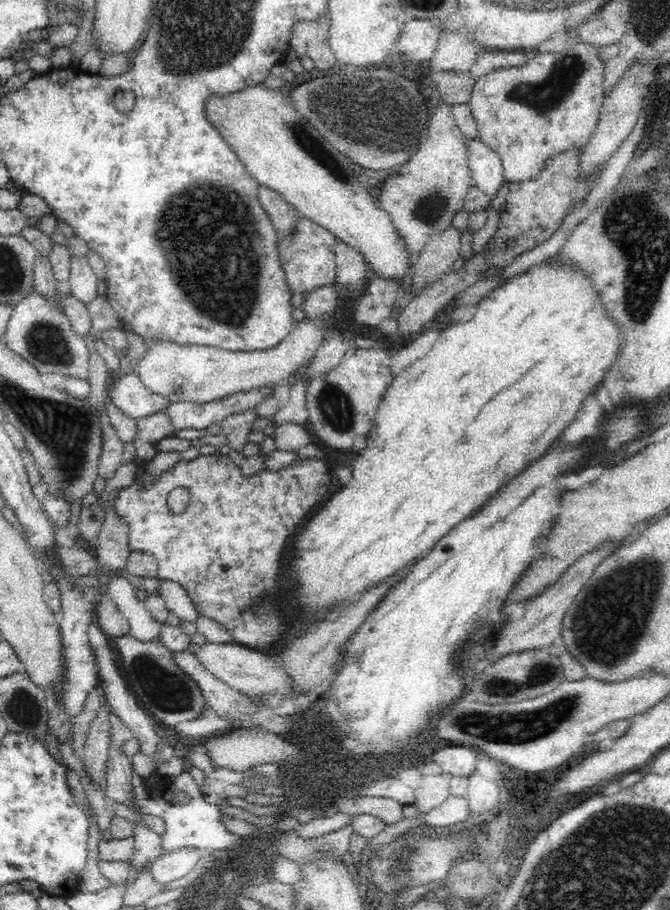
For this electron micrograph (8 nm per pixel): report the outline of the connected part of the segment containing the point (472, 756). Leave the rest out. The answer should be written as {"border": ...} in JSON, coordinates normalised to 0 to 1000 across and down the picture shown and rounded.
{"border":[[[670,820],[652,824],[646,836],[664,851],[681,855],[700,855],[710,846],[713,831],[707,824],[691,820]]]}

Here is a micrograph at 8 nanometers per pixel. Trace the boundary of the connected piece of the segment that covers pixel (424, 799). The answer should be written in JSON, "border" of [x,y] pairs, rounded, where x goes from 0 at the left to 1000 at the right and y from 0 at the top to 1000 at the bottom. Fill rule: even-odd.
{"border":[[[633,853],[627,864],[618,868],[625,892],[642,892],[642,890],[658,886],[672,874],[672,862],[663,853]]]}

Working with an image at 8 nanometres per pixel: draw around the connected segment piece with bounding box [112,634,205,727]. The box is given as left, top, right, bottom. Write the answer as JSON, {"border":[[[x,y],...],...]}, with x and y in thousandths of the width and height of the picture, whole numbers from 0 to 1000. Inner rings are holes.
{"border":[[[191,697],[169,702],[167,709],[191,758],[230,795],[258,799],[269,793],[290,791],[304,780],[304,766],[296,753],[266,734],[257,718],[242,709],[236,700],[224,705],[209,705]]]}

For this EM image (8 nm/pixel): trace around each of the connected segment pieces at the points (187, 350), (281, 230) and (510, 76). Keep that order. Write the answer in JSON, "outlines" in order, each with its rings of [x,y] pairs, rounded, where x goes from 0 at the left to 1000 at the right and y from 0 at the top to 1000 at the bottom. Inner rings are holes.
{"outlines":[[[[507,336],[493,349],[475,354],[451,351],[437,365],[427,369],[427,374],[397,387],[343,387],[307,379],[269,380],[233,374],[222,378],[215,393],[200,405],[212,423],[225,432],[248,436],[251,444],[266,441],[304,444],[397,422],[412,423],[424,415],[428,416],[463,399],[484,371],[501,367],[499,358],[484,356],[516,356],[519,352],[507,344]]],[[[387,203],[384,212],[385,221],[388,221],[394,234],[400,236],[413,259],[431,259],[442,246],[442,240],[448,235],[404,207]]],[[[861,40],[846,41],[848,46],[860,42],[851,55],[815,58],[804,56],[775,74],[740,76],[710,89],[700,115],[713,137],[715,152],[743,171],[751,180],[755,200],[790,200],[813,184],[815,177],[851,164],[872,163],[890,141],[901,110],[901,69],[893,65],[893,54],[869,47]]]]}

